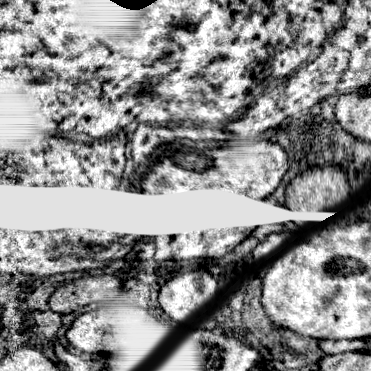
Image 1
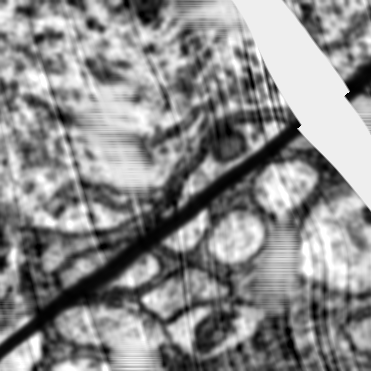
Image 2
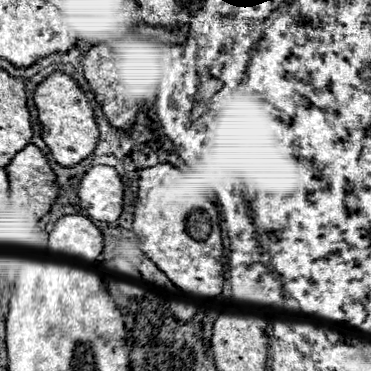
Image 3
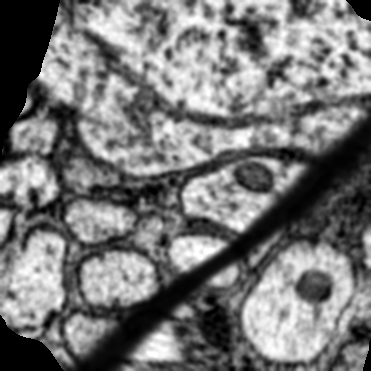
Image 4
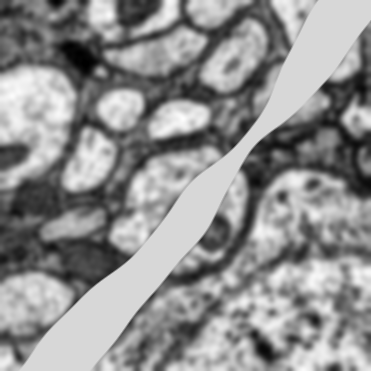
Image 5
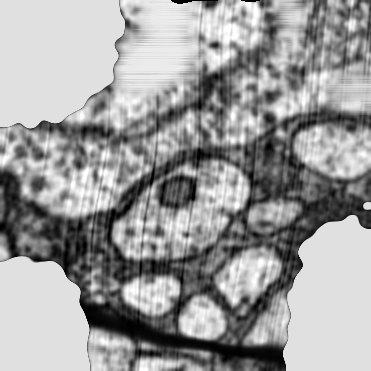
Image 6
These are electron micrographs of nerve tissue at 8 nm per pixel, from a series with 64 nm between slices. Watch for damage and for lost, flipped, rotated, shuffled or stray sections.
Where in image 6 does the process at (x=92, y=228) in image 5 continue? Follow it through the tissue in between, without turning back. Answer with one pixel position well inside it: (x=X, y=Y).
(x=268, y=217)

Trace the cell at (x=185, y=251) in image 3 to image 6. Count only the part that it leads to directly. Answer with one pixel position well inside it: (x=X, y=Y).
(x=180, y=215)

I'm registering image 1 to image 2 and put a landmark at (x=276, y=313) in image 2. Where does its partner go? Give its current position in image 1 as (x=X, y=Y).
(x=259, y=356)

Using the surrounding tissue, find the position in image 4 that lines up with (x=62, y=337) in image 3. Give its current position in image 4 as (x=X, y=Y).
(x=290, y=302)

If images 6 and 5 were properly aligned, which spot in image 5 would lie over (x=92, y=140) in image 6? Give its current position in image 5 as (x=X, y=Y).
(x=298, y=256)

